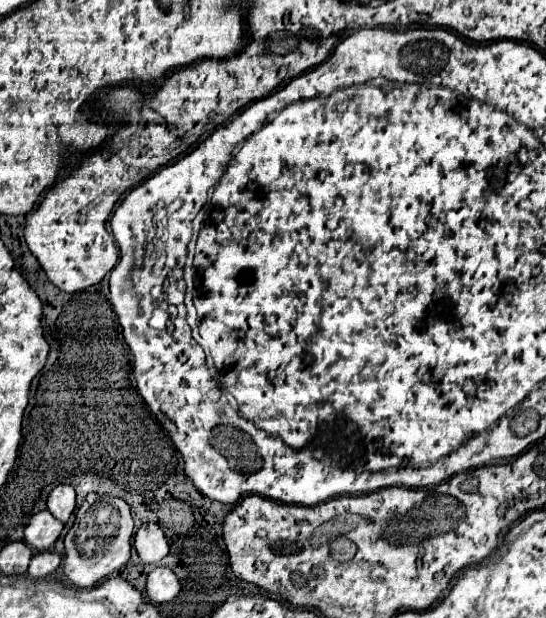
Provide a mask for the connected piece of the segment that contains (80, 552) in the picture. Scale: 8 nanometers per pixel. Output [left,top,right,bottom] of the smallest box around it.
[64,493,134,589]

